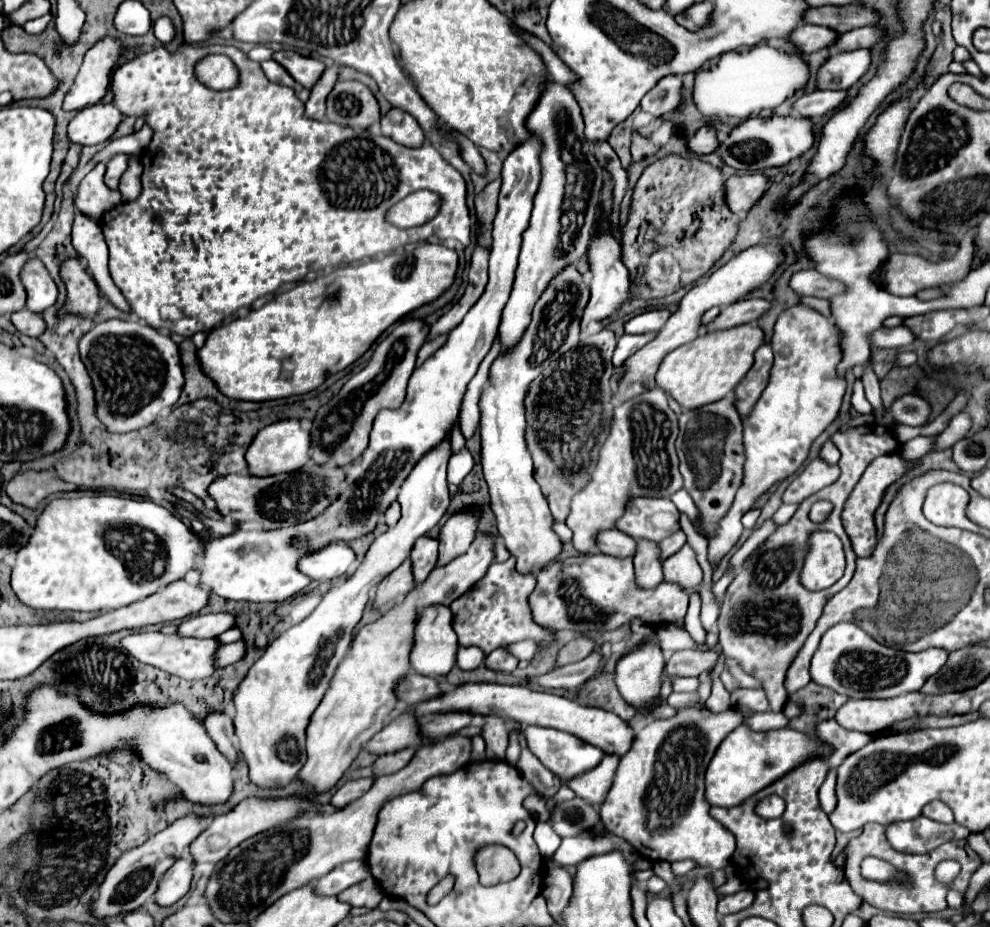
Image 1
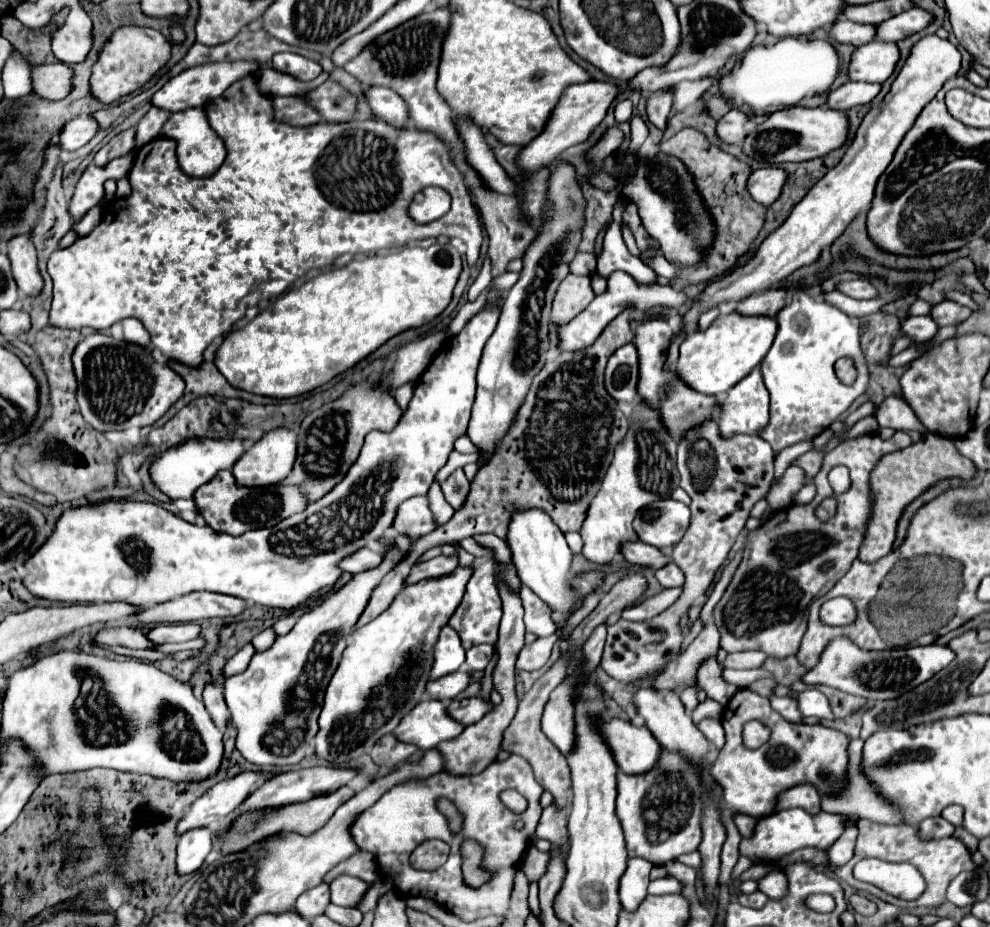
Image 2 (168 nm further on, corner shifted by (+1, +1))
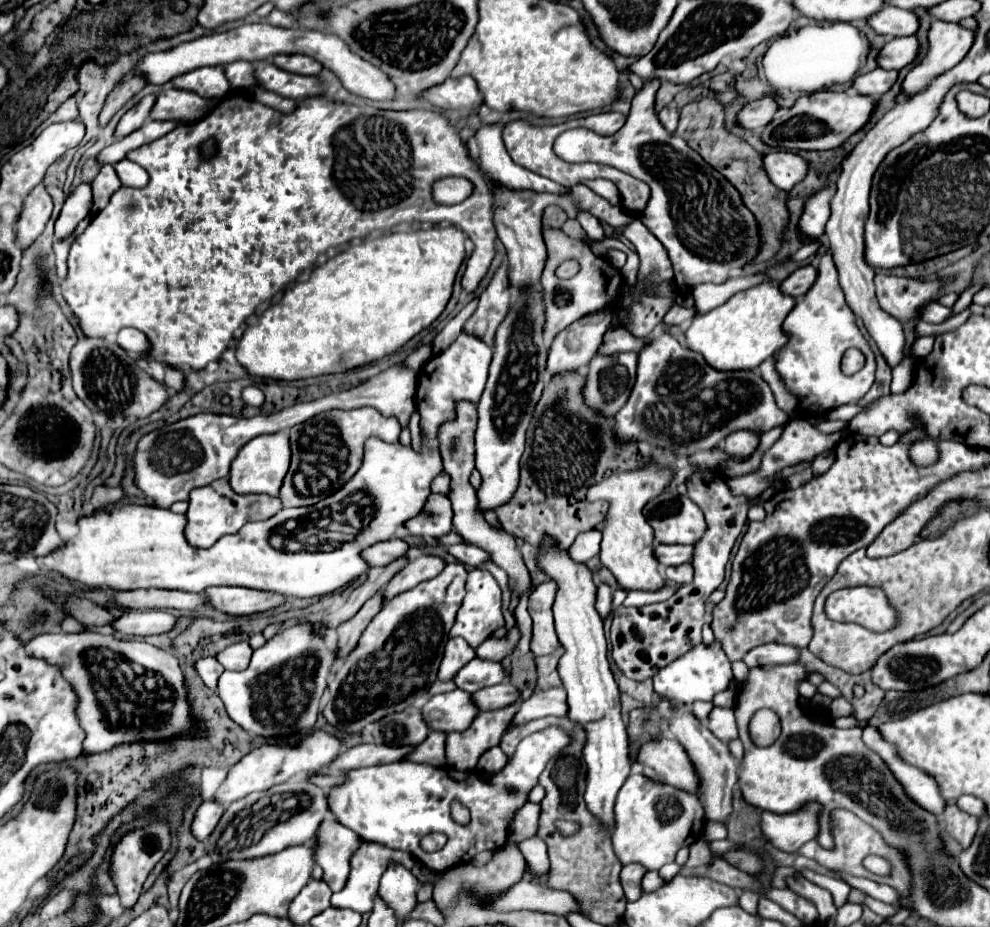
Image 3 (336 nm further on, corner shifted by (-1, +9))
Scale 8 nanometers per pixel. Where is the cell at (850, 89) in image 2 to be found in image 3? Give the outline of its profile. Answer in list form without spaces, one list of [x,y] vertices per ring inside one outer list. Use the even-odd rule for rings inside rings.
[[[877,68],[869,74],[861,74],[855,78],[853,82],[853,90],[857,90],[859,94],[865,94],[865,96],[873,96],[873,98],[879,98],[881,94],[885,94],[897,80],[899,72],[897,70],[883,70],[883,68]]]

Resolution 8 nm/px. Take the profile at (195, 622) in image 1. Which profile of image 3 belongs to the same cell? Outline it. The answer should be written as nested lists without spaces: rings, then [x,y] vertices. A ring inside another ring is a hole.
[[[131,610],[121,614],[111,624],[117,634],[123,638],[129,636],[147,636],[147,634],[165,634],[175,626],[175,616],[163,610]]]

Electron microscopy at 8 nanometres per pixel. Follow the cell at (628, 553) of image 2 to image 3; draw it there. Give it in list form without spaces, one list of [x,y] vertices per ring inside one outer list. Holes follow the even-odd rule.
[[[657,544],[655,554],[661,562],[663,568],[667,566],[679,566],[685,562],[693,560],[693,548],[691,546],[667,546],[667,544]]]

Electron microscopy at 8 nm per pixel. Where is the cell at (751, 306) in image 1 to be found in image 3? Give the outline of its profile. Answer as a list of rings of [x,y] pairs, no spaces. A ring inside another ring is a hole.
[[[805,264],[797,268],[787,280],[781,282],[781,290],[793,298],[799,298],[801,294],[803,296],[807,294],[807,290],[815,284],[815,280],[817,280],[817,266]]]

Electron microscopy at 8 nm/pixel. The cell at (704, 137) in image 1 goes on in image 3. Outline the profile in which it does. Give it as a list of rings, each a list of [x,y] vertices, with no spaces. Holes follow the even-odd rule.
[[[765,96],[765,98],[749,102],[739,112],[737,122],[743,128],[749,128],[749,130],[761,130],[761,128],[765,128],[765,124],[769,124],[773,120],[777,110],[779,110],[779,104],[775,102],[775,98],[773,96]]]

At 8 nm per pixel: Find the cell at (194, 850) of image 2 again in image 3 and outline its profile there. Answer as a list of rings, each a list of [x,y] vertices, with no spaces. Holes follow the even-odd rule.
[[[205,800],[197,808],[197,814],[195,814],[195,820],[193,820],[193,826],[191,826],[193,836],[199,838],[199,840],[205,840],[209,836],[209,832],[213,832],[213,828],[221,820],[223,812],[225,812],[223,804],[215,802],[215,800]]]

